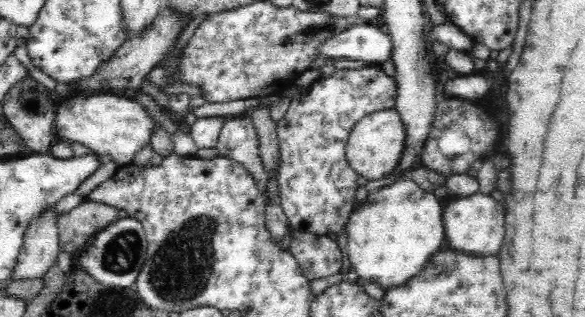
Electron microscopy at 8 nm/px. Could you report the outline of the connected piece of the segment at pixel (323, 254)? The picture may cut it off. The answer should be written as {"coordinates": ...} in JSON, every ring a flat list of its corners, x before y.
{"coordinates":[[290,227,288,254,297,261,304,277,312,283,342,272,342,252,329,235,310,234]]}

